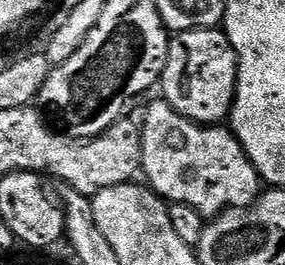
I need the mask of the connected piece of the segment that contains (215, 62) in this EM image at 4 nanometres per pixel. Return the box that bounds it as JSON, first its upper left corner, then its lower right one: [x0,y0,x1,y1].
[158,29,239,126]

